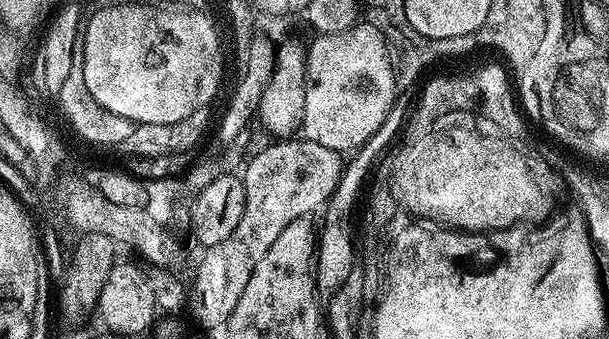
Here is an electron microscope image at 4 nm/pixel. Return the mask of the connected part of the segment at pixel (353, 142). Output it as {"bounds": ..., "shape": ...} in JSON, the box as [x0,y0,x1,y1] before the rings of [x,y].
{"bounds":[303,20,395,152],"shape":[[[365,20],[358,21],[356,26],[352,26],[351,28],[347,28],[347,32],[335,32],[334,34],[323,34],[317,37],[314,37],[314,42],[311,41],[308,43],[307,46],[307,53],[305,55],[305,121],[303,123],[303,134],[304,137],[310,138],[315,144],[323,144],[323,148],[331,148],[332,150],[336,150],[338,152],[346,152],[345,150],[348,150],[348,152],[354,152],[360,149],[362,145],[364,145],[366,142],[370,141],[370,138],[372,134],[379,128],[384,127],[386,125],[387,120],[385,120],[385,117],[389,114],[389,109],[393,106],[393,92],[395,93],[395,85],[394,85],[394,77],[393,77],[393,70],[392,65],[389,62],[388,58],[388,48],[386,46],[386,35],[381,35],[381,30],[377,26],[372,26],[371,23],[365,22]]]}

